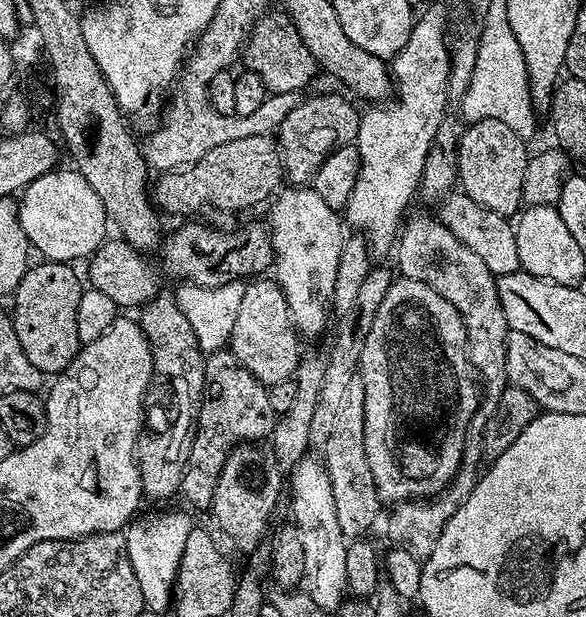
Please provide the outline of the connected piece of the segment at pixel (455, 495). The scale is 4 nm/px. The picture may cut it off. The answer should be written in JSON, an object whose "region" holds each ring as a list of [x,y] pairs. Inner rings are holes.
{"region":[[[473,445],[466,446],[456,477],[440,495],[426,498],[424,501],[398,503],[390,510],[393,511],[389,515],[389,535],[394,539],[392,542],[398,547],[407,549],[407,553],[411,553],[416,559],[422,561],[428,559],[431,549],[435,549],[435,541],[439,541],[439,533],[443,533],[455,509],[459,509],[463,501],[467,501],[471,489],[475,489],[482,474],[483,463],[481,467],[480,449]]]}

